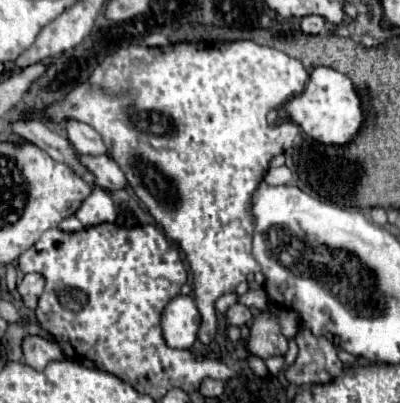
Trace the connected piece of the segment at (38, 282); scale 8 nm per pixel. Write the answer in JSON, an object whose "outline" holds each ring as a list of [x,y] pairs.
{"outline":[[[27,274],[23,278],[23,282],[17,286],[21,298],[23,298],[23,304],[31,310],[37,308],[37,300],[43,292],[43,286],[45,286],[45,278],[41,274]]]}

